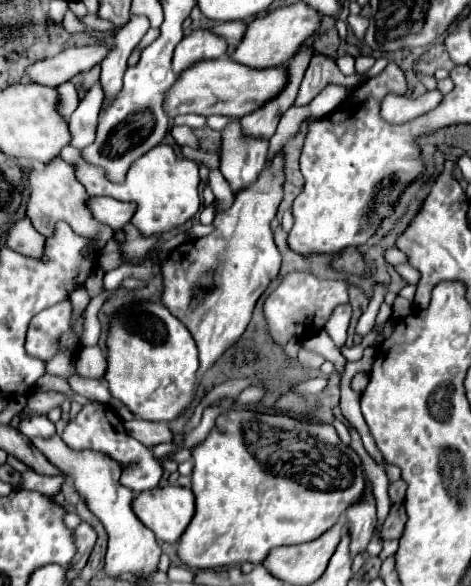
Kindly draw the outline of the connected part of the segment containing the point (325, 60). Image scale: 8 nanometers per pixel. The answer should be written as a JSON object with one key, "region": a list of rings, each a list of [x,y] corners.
{"region":[[[314,54],[310,60],[310,66],[304,74],[304,80],[300,84],[300,92],[294,100],[294,106],[308,106],[326,86],[336,84],[336,86],[357,86],[361,82],[377,76],[387,66],[388,60],[379,58],[376,60],[374,66],[364,75],[352,74],[346,76],[338,70],[336,60],[326,56],[326,54]]]}

